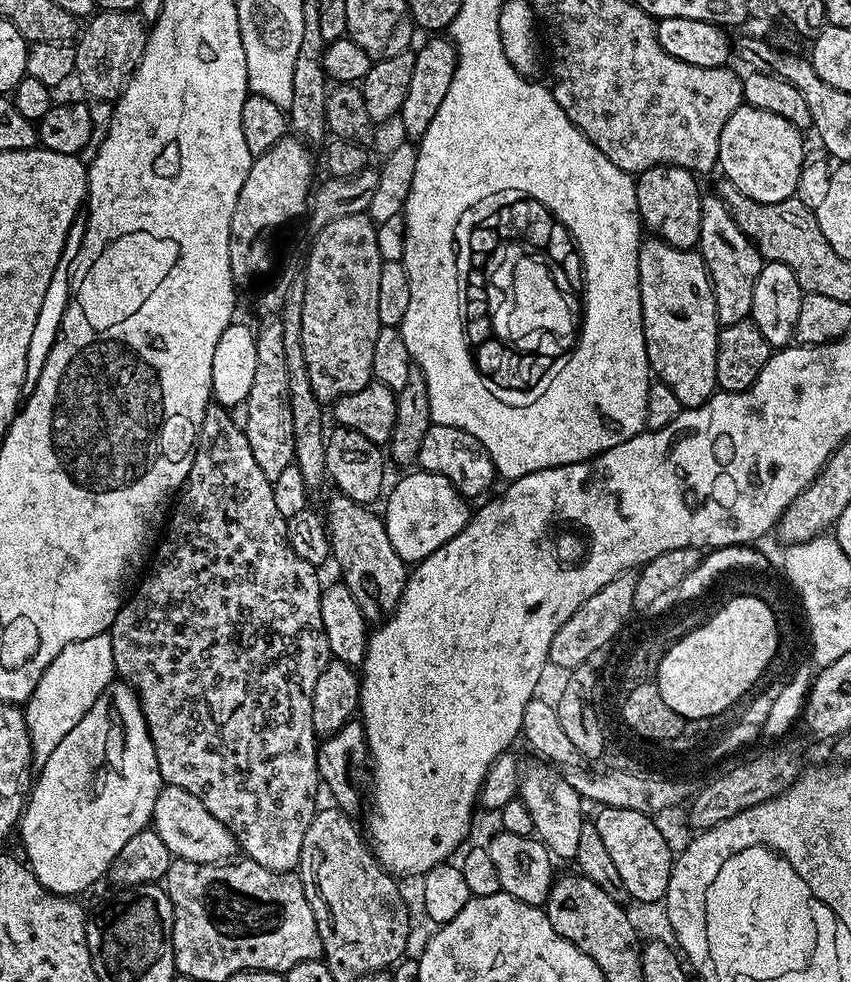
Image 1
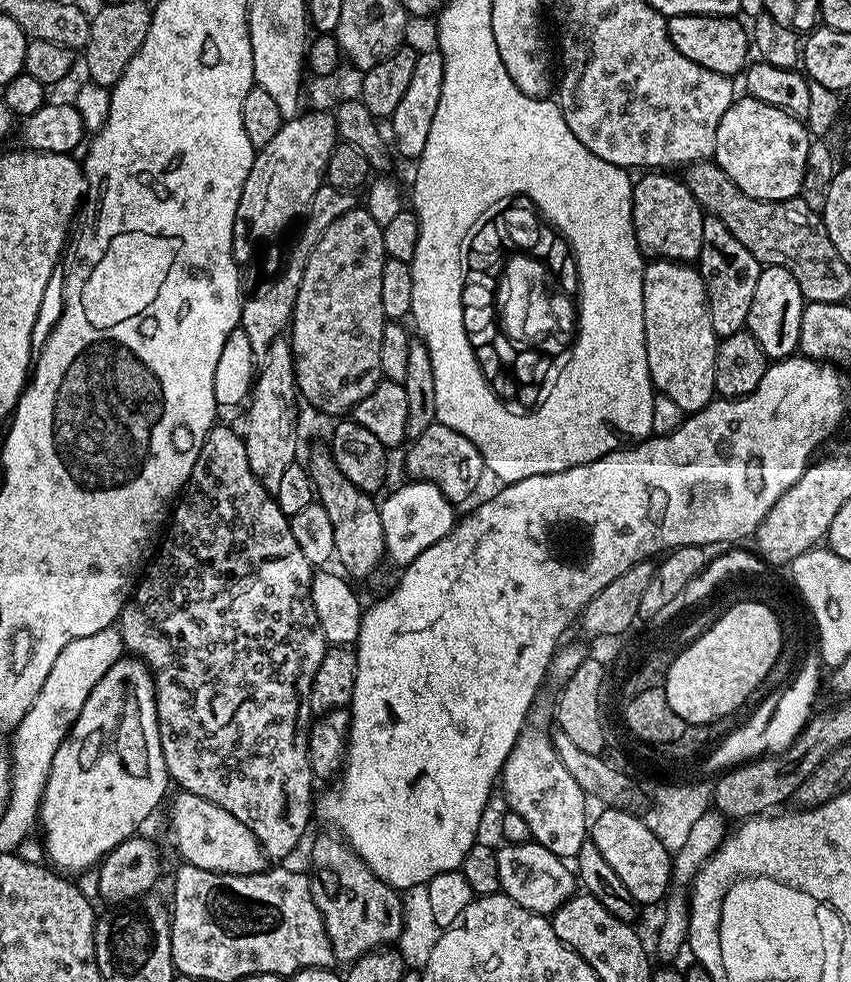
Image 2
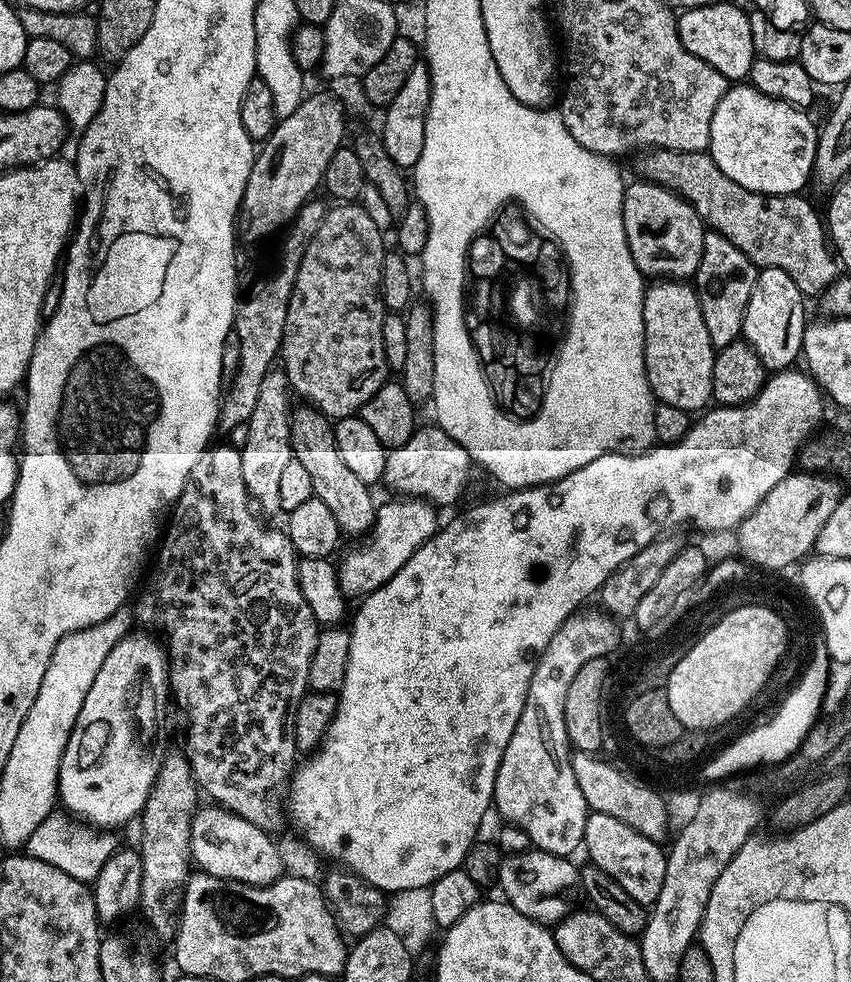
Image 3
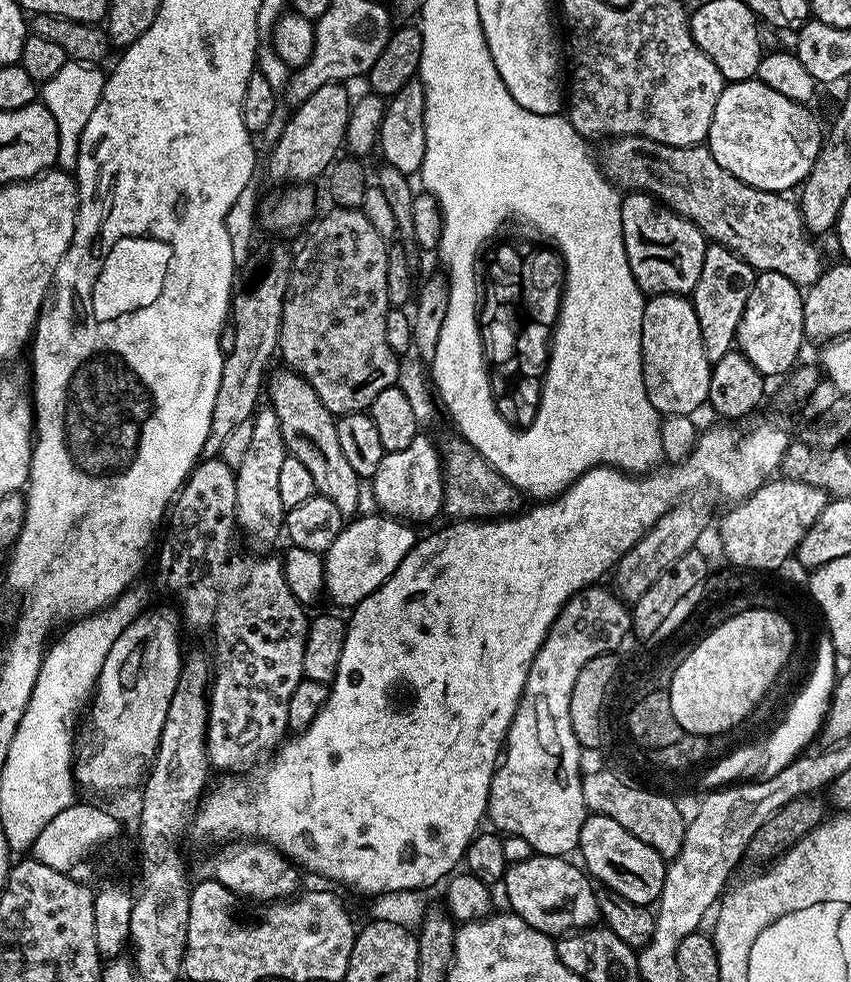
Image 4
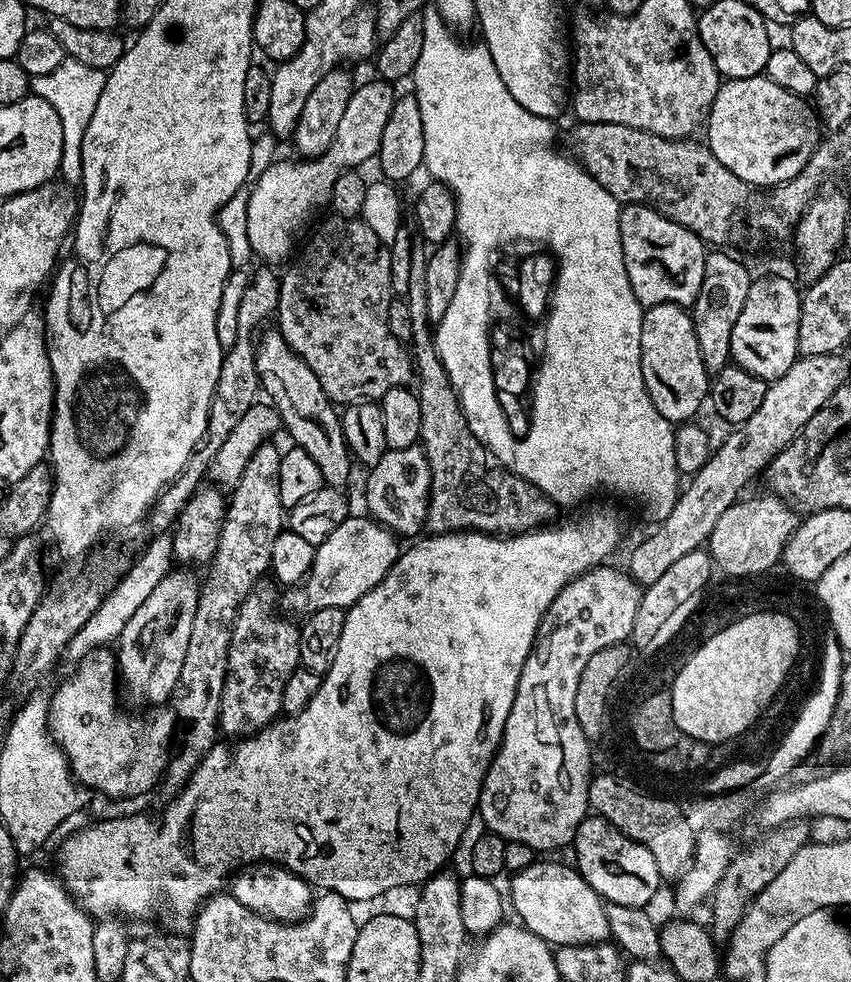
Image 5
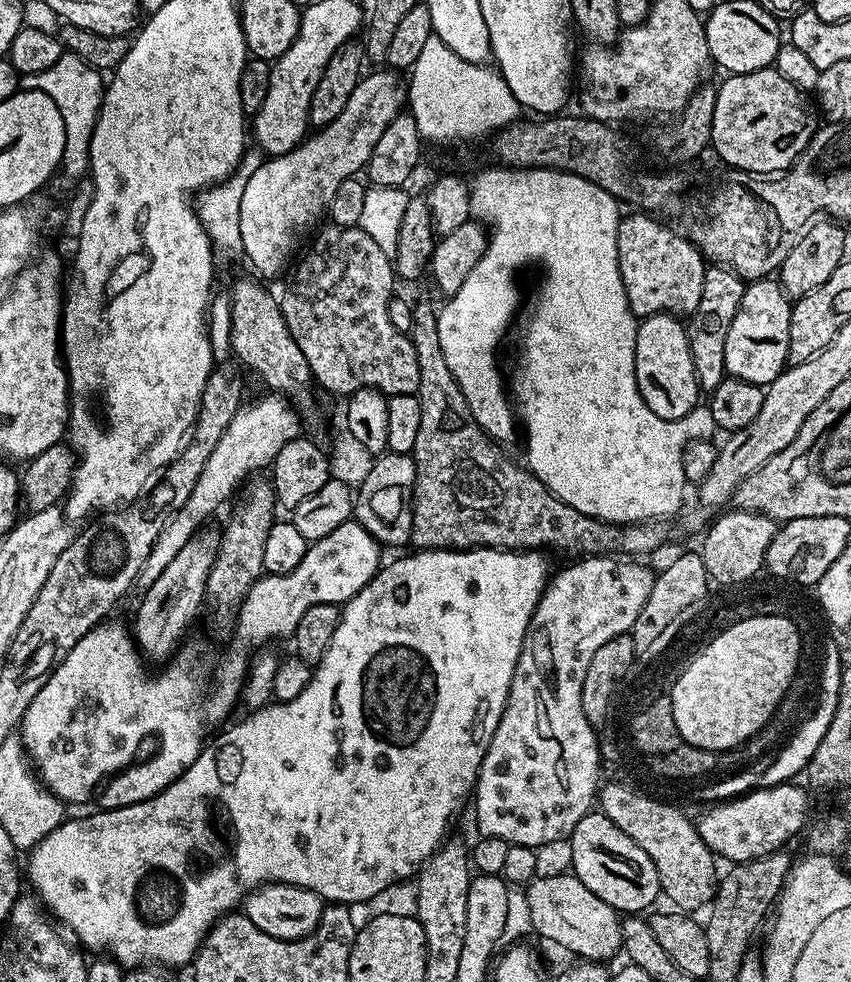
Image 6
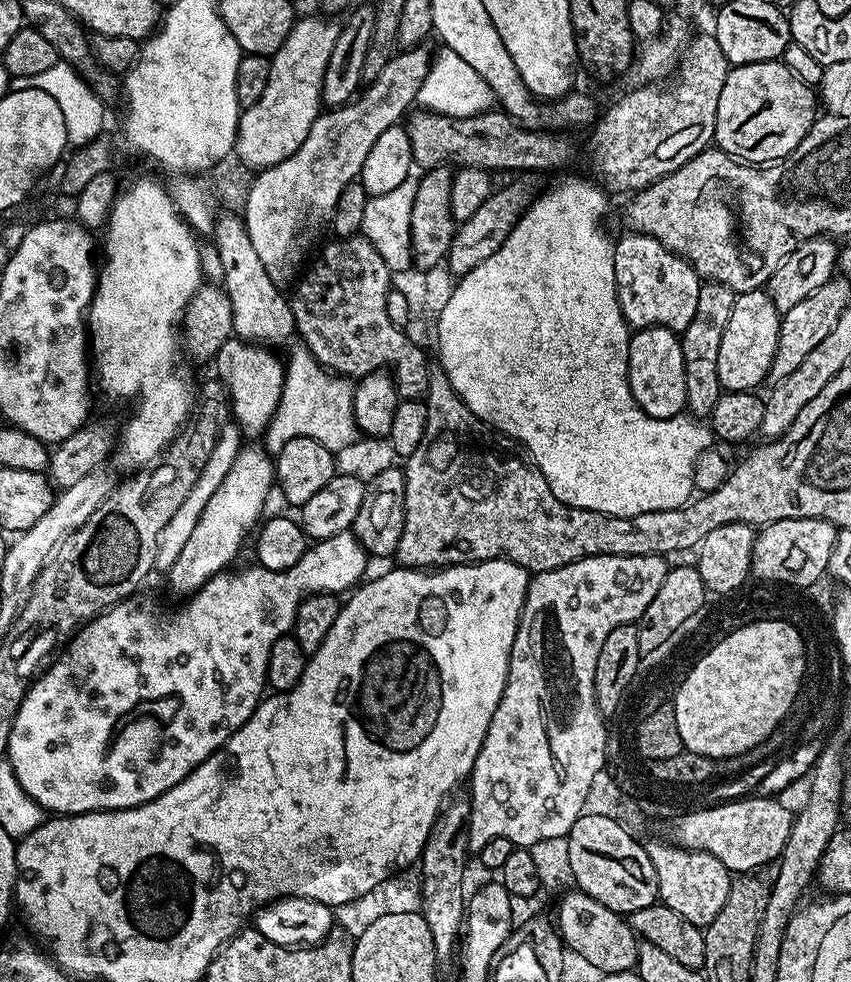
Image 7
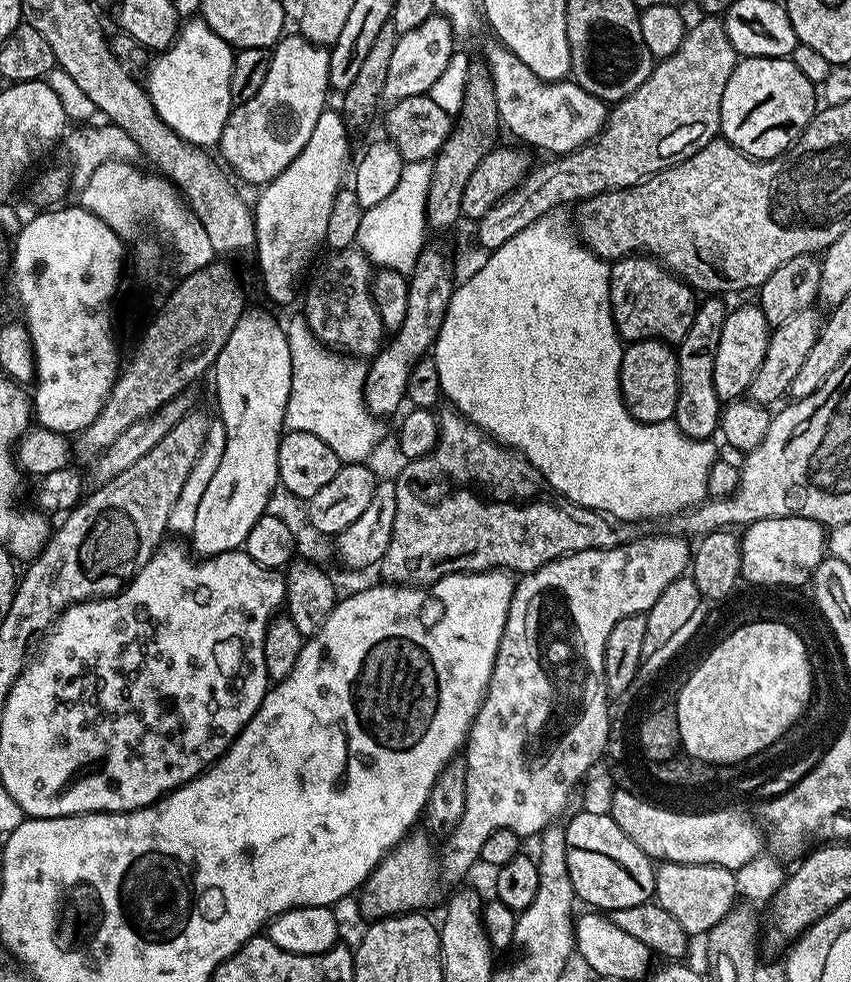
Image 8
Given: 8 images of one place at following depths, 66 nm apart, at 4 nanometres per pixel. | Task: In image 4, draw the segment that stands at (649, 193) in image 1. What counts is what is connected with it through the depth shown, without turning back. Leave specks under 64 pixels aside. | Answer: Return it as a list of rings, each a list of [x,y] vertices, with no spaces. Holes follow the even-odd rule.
[[[628,192],[621,199],[620,209],[626,262],[630,262],[630,274],[634,274],[641,292],[649,297],[691,294],[702,278],[702,258],[709,246],[702,230],[646,192]]]

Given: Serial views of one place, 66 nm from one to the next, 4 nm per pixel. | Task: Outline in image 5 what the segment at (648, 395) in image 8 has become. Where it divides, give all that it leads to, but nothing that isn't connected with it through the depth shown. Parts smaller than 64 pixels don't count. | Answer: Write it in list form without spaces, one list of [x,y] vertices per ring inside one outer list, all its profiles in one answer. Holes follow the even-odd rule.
[[[659,304],[647,309],[642,318],[642,382],[650,394],[650,402],[673,422],[688,422],[700,407],[705,407],[710,392],[710,373],[702,362],[698,338],[694,338],[692,313],[679,304]]]

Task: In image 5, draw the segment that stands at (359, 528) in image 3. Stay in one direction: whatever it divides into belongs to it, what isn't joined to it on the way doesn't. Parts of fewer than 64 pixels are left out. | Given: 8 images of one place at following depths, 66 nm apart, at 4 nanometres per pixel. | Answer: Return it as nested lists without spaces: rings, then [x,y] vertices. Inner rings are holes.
[[[279,330],[267,332],[259,337],[256,346],[256,373],[263,395],[269,396],[265,397],[280,415],[283,431],[288,431],[291,443],[306,450],[306,454],[318,462],[325,485],[344,486],[354,469],[354,461],[342,430],[341,413],[326,390],[322,390],[322,382],[318,382],[314,370],[306,366],[304,359],[289,346],[286,338],[282,338]]]

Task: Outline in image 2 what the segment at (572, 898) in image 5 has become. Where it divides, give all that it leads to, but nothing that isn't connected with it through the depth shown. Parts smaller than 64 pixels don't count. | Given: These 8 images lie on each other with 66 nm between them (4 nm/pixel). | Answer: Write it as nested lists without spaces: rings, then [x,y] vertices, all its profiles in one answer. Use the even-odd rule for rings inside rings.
[[[538,843],[506,844],[496,848],[500,892],[509,896],[518,906],[531,912],[551,914],[561,908],[570,897],[577,895],[578,877],[563,859]]]

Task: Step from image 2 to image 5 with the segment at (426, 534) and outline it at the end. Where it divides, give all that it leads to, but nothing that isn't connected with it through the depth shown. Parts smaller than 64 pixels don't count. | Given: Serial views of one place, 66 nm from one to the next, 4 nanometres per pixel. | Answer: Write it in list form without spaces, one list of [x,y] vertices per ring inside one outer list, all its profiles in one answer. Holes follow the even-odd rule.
[[[349,514],[342,526],[326,538],[326,542],[316,545],[314,562],[308,575],[301,583],[289,587],[285,596],[283,593],[279,597],[279,607],[288,614],[307,614],[314,610],[326,610],[326,606],[347,610],[358,602],[358,598],[362,598],[362,594],[374,590],[374,586],[386,578],[401,551],[401,541],[390,529],[382,527],[367,515]]]

